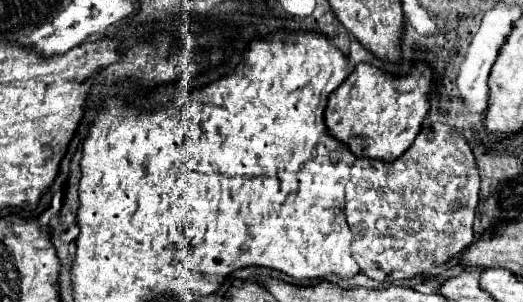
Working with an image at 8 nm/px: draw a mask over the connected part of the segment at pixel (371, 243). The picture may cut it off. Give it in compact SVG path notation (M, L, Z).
M432 124L428 128L424 128L414 144L392 164L388 162L380 162L380 160L366 160L366 158L358 158L352 166L352 176L350 176L350 182L346 184L346 202L344 202L344 214L346 214L346 220L348 220L348 226L352 230L352 258L356 260L356 264L360 266L360 272L366 274L368 278L372 280L378 280L382 284L390 284L390 282L396 282L396 280L408 280L408 278L414 278L414 276L420 276L420 274L428 274L434 266L440 266L440 264L446 264L448 260L456 258L474 238L474 232L472 232L472 226L474 226L474 216L476 216L476 204L478 204L478 190L480 190L480 174L478 174L478 168L476 168L476 160L474 160L474 154L470 150L470 146L466 144L464 136L458 134L454 128L446 126L446 124Z

